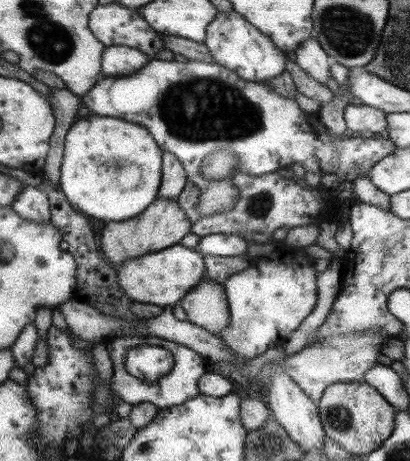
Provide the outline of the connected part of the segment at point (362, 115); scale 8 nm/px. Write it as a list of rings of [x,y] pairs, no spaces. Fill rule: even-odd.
[[[350,104],[344,108],[344,118],[349,133],[382,135],[388,128],[388,113],[372,106]]]

